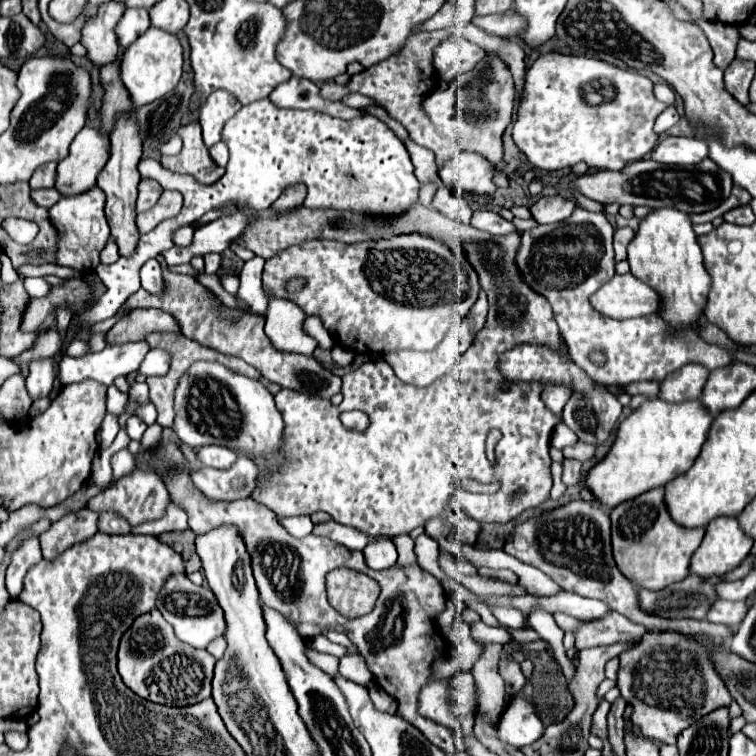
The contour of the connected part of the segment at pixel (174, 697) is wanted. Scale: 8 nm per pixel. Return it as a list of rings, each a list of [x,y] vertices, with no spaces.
[[[159,610],[137,616],[131,628],[123,634],[117,652],[117,670],[125,686],[137,696],[165,706],[189,706],[211,698],[213,666],[215,658],[207,650],[197,652],[181,642]]]

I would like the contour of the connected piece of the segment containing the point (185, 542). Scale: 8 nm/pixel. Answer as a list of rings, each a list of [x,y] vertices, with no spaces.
[[[183,530],[183,532],[163,532],[157,536],[161,542],[169,544],[185,562],[185,572],[197,572],[201,570],[201,560],[195,552],[195,534],[191,530]]]

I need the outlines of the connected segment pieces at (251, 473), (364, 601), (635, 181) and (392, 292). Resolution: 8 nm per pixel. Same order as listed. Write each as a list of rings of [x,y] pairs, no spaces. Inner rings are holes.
[[[237,458],[231,468],[195,468],[189,472],[193,484],[207,496],[217,500],[237,500],[251,496],[255,488],[257,468],[249,458]]]
[[[337,568],[327,574],[327,598],[329,604],[345,618],[363,616],[375,606],[379,586],[363,572]]]
[[[643,158],[637,162],[627,164],[623,170],[599,170],[595,174],[585,174],[577,178],[575,190],[601,202],[601,204],[631,204],[631,206],[649,206],[649,208],[663,208],[673,206],[677,210],[685,210],[687,214],[707,212],[717,208],[725,198],[729,198],[733,188],[731,174],[725,174],[711,158],[701,160],[693,166],[665,166],[653,162],[651,158]]]
[[[421,234],[357,244],[307,240],[267,260],[263,284],[275,296],[301,306],[305,314],[321,316],[335,344],[355,354],[435,350],[451,324],[461,322],[471,310],[481,290],[465,256]],[[291,278],[303,278],[303,288],[287,292],[285,284]]]

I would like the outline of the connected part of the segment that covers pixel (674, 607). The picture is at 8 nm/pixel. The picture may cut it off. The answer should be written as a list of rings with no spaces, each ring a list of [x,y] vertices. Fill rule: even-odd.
[[[687,576],[685,580],[659,590],[639,590],[641,608],[649,614],[663,618],[705,618],[709,606],[717,600],[713,584],[699,578]]]

